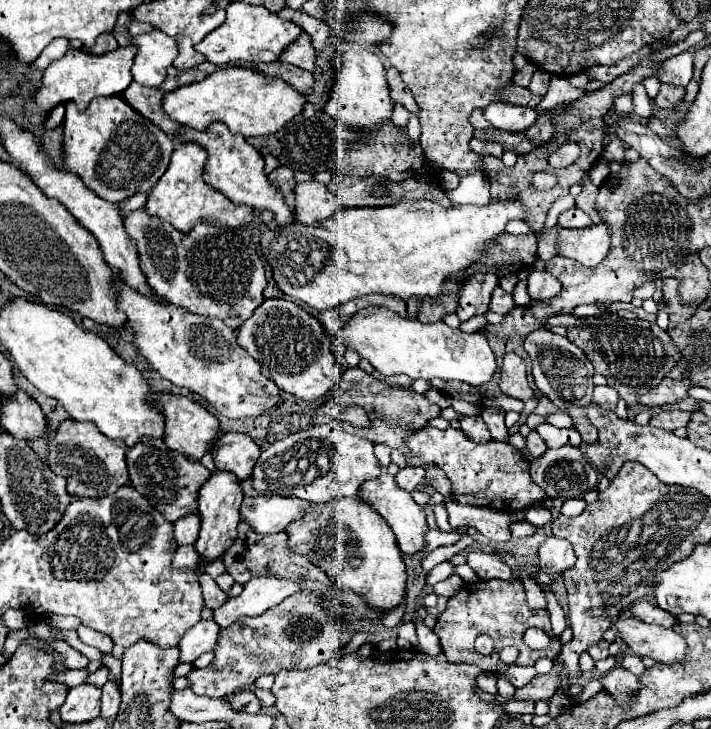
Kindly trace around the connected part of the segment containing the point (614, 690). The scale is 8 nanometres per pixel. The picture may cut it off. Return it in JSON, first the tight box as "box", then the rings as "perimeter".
{"box":[600,665,640,705],"perimeter":[[[618,665],[610,673],[606,673],[600,681],[602,681],[604,689],[620,701],[620,705],[624,705],[624,701],[628,701],[628,697],[632,693],[636,693],[636,689],[640,689],[640,679],[622,665]]]}

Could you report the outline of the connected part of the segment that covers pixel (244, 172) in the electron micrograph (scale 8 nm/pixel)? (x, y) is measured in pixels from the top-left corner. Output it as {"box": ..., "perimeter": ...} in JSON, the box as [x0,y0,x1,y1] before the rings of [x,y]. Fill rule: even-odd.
{"box":[180,123,296,225],"perimeter":[[[212,123],[206,131],[194,131],[188,127],[182,129],[184,131],[180,141],[200,143],[208,151],[208,161],[204,171],[204,181],[208,181],[208,185],[222,191],[230,201],[238,205],[250,205],[254,209],[272,211],[276,225],[296,223],[294,211],[286,205],[284,195],[268,181],[268,175],[264,171],[264,157],[256,153],[256,149],[242,135],[232,135],[224,123]]]}

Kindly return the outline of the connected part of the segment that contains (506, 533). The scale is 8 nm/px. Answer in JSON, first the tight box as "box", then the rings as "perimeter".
{"box":[446,499,512,541],"perimeter":[[[446,499],[446,511],[450,515],[450,525],[452,527],[458,527],[458,525],[464,525],[464,527],[476,527],[484,537],[492,539],[492,541],[508,541],[510,539],[510,529],[508,525],[512,523],[508,513],[502,513],[502,511],[494,511],[490,507],[474,507],[474,505],[460,505],[458,501],[454,499]]]}

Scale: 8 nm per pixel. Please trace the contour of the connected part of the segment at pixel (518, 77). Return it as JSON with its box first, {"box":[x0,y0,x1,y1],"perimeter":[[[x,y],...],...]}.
{"box":[514,63,536,87],"perimeter":[[[528,63],[526,67],[522,67],[520,71],[514,73],[514,83],[516,83],[516,85],[522,85],[522,87],[528,87],[534,71],[536,71],[536,67],[534,67],[532,63]]]}

